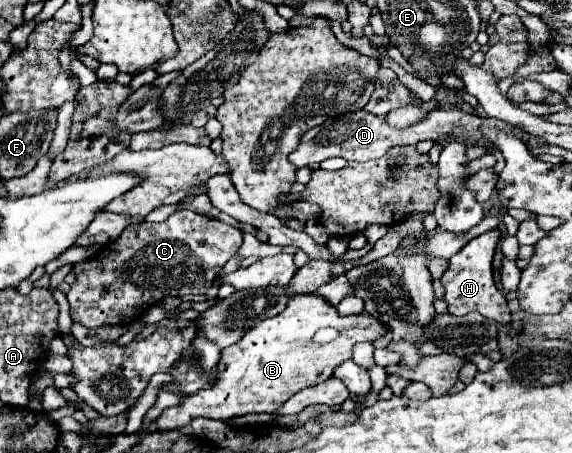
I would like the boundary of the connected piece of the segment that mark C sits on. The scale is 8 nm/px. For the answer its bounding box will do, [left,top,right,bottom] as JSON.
[66,209,242,327]

